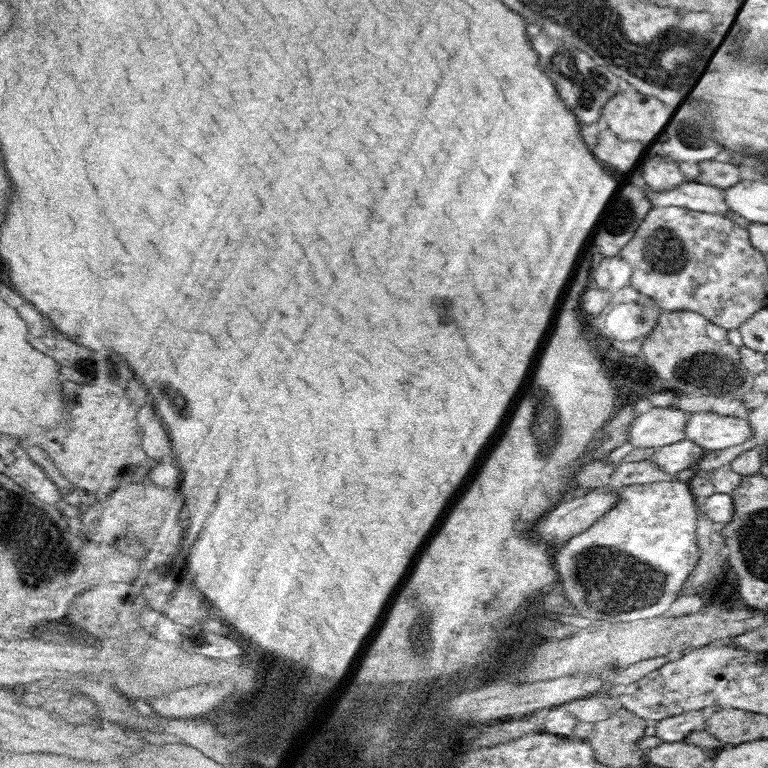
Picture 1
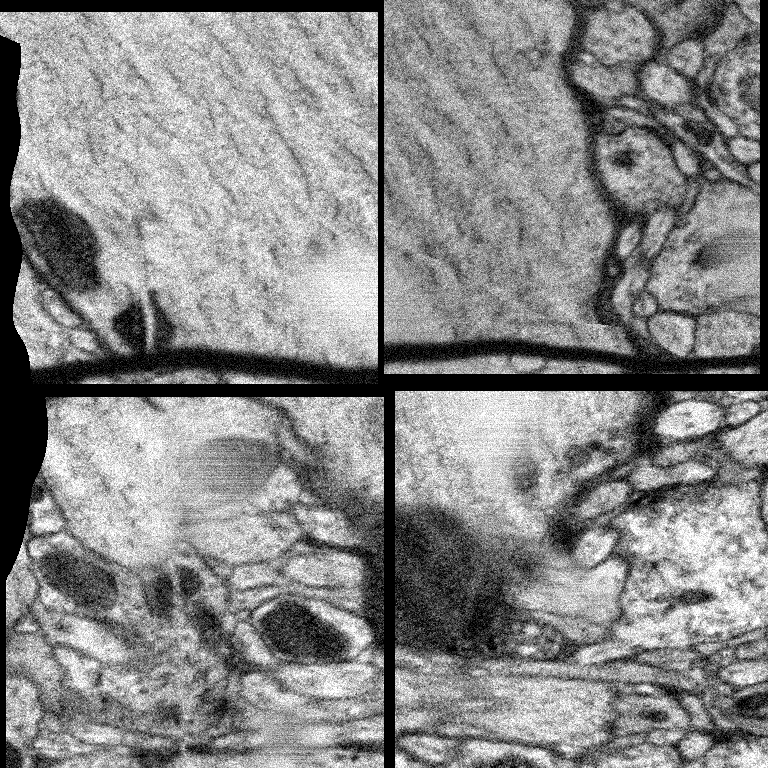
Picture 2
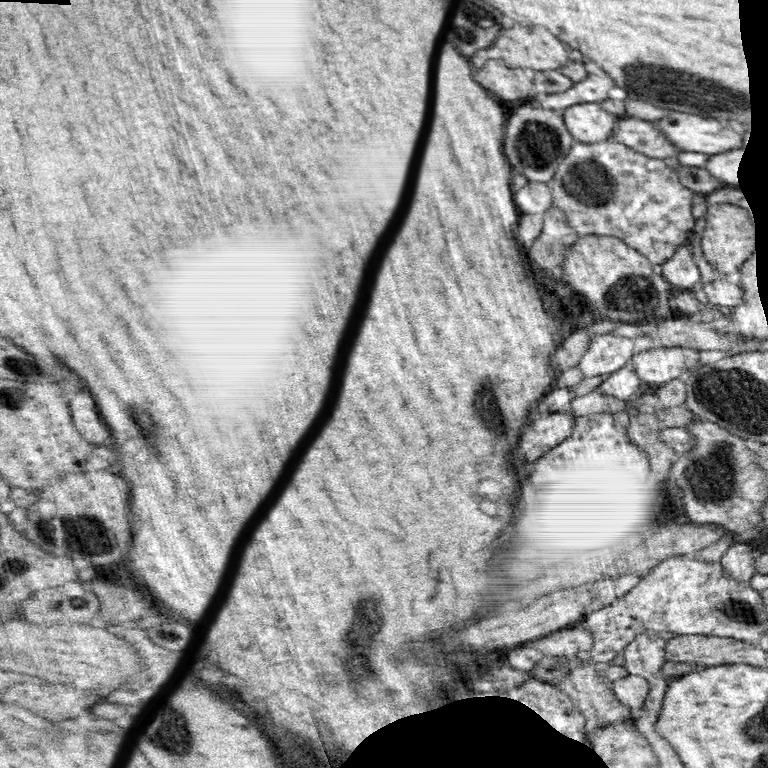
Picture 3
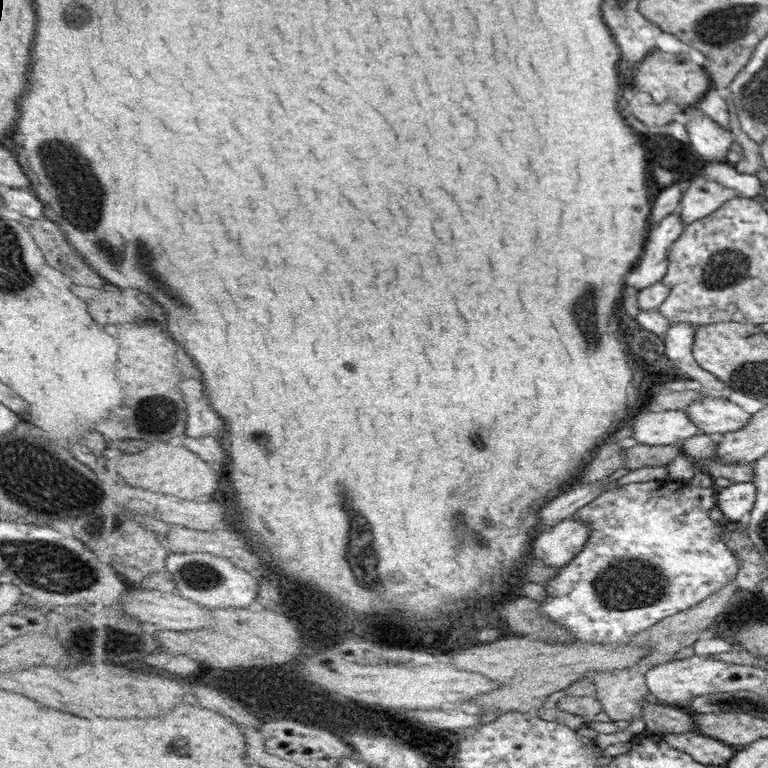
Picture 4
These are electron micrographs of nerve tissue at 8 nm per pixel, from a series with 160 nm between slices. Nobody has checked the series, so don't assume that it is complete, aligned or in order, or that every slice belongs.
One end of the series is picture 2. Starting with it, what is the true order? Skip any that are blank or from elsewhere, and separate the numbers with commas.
2, 4, 1, 3

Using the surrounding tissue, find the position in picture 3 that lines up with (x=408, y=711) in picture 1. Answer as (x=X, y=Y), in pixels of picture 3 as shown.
(x=365, y=662)

